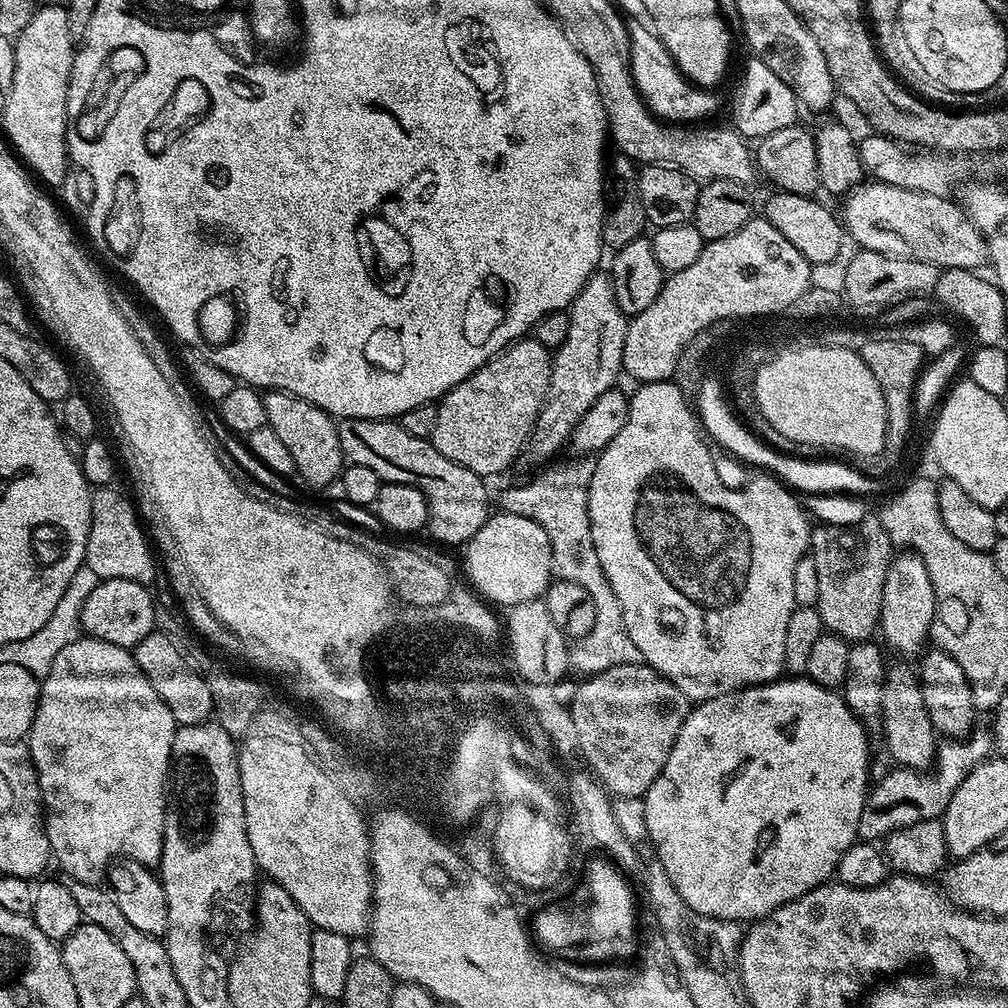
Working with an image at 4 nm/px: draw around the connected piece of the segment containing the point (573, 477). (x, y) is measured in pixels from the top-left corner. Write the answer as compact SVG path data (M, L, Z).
M588 454L577 457L577 460L564 460L561 464L548 466L553 468L545 467L545 472L534 477L529 484L516 484L513 488L502 489L498 508L499 511L538 522L538 526L546 530L546 538L550 538L553 577L566 582L578 582L578 586L590 590L590 598L594 598L596 625L590 634L579 637L570 648L571 671L584 672L585 677L590 677L614 666L643 664L644 659L642 650L638 650L638 646L634 646L630 639L622 618L622 606L618 606L618 598L602 570L602 562L598 562L598 550L594 550L588 513L588 491L590 478L594 474L594 460Z

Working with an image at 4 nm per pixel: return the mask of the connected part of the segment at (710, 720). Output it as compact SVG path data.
M781 678L771 684L739 688L737 692L699 701L682 722L682 730L678 730L678 738L674 738L666 766L662 766L662 774L654 778L650 790L642 798L648 840L660 859L659 867L667 873L676 892L682 894L686 904L698 910L698 914L719 920L755 922L778 910L786 902L802 898L802 894L814 890L820 884L829 883L836 875L842 854L846 854L846 850L857 843L858 822L862 818L864 802L870 791L870 759L868 760L865 731L867 729L863 721L853 715L839 691L818 686L818 682L807 678Z

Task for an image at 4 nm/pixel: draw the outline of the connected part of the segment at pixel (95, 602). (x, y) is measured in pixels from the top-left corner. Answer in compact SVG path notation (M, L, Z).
M126 578L101 580L98 586L94 586L94 590L90 590L90 598L84 600L81 629L91 639L105 640L129 650L135 649L136 644L157 627L156 604L148 591L145 585L130 582Z

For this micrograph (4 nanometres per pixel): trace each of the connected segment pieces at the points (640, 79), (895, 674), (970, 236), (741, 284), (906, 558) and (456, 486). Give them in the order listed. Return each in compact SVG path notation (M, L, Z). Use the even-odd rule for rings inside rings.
M629 19L627 21L628 37L630 38L630 64L632 77L636 89L639 90L644 104L654 116L665 123L675 123L681 126L690 126L707 120L720 106L717 93L699 88L679 72L679 67L664 43L654 34L644 28L640 22Z
M889 663L884 674L882 690L882 710L878 728L884 731L884 744L895 763L901 768L928 770L933 767L938 747L938 733L930 722L930 714L926 714L926 702L922 702L920 678L911 663Z
M872 180L857 185L845 197L842 220L851 239L865 251L930 262L941 269L977 271L989 261L987 237L977 230L967 211L951 200Z
M763 218L748 220L737 232L726 238L707 241L700 257L692 265L686 266L686 270L671 273L665 279L658 298L654 298L654 302L650 302L646 310L629 319L624 343L623 371L629 372L640 384L672 380L680 358L686 352L680 344L684 344L684 340L688 340L688 336L692 336L696 328L708 324L708 320L716 320L716 316L732 316L732 312L768 312L768 308L780 308L780 304L788 304L809 291L810 281L813 279L811 271L813 269L807 258L794 250L794 246L790 246L790 242L786 242L786 238L778 234L776 227Z
M900 554L892 561L886 574L884 593L882 594L882 610L880 611L879 635L884 635L883 643L897 652L897 657L919 657L922 649L929 643L930 633L936 618L936 595L930 582L930 574L915 554Z
M395 419L391 420L346 420L336 425L340 445L345 457L353 464L370 466L381 481L390 484L409 484L422 494L428 503L427 531L444 544L467 545L468 541L482 530L490 515L488 488L485 477L458 466L446 454L432 445L431 439L414 438L406 434Z

